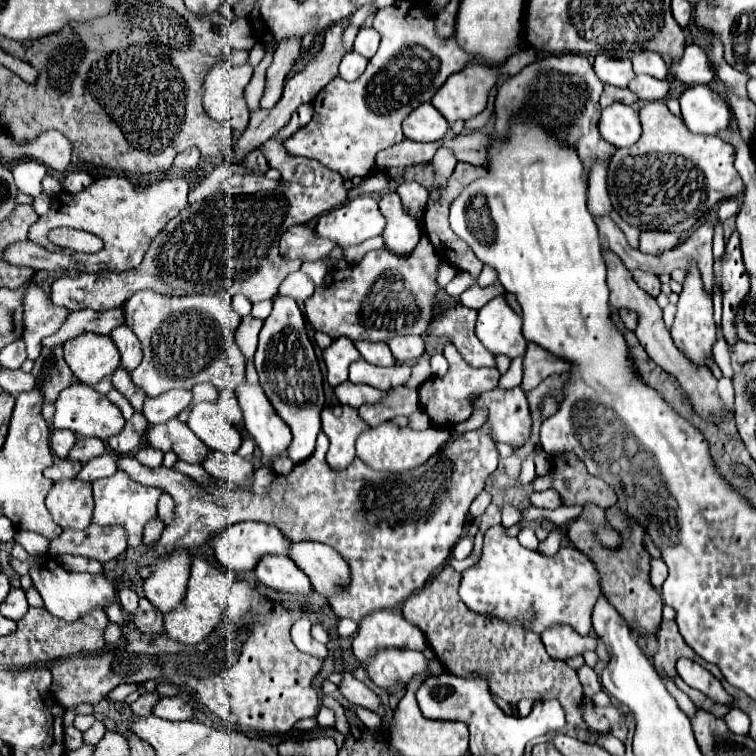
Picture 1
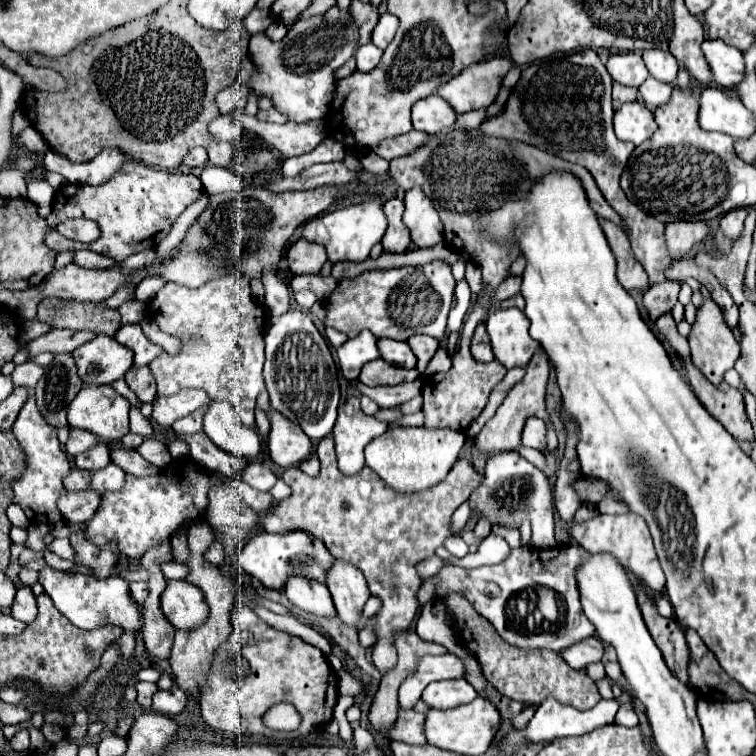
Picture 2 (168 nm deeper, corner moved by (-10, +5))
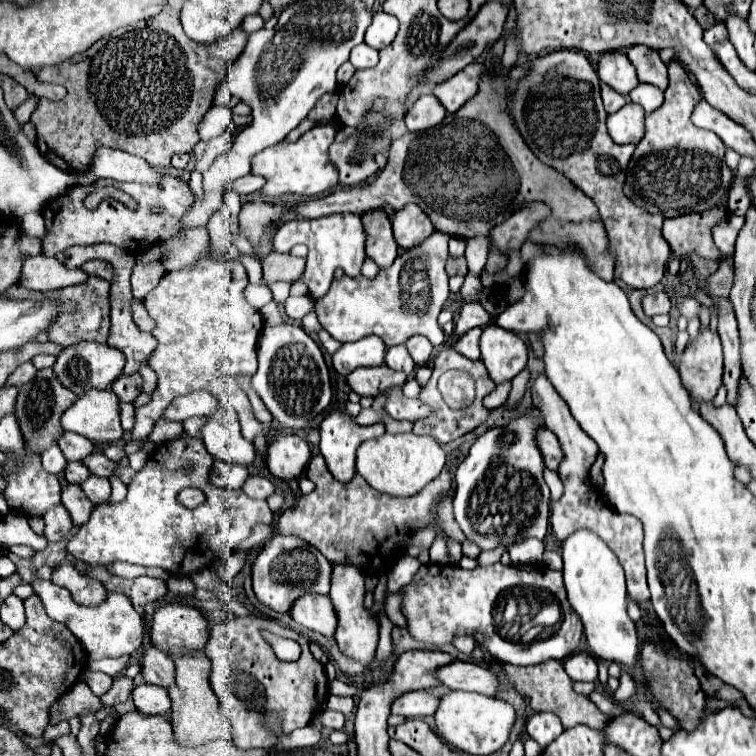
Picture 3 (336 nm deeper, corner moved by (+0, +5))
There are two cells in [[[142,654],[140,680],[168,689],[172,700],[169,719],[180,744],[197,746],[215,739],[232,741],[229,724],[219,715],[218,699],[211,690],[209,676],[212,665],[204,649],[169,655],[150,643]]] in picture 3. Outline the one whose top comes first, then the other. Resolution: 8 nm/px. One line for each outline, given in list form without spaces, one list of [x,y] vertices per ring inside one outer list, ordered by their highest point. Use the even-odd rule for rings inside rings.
[[[152,643],[145,646],[142,654],[141,682],[169,689],[175,683],[175,665],[172,655],[156,648]]]
[[[204,649],[172,654],[175,665],[175,683],[168,689],[172,700],[169,719],[176,740],[182,745],[197,746],[215,739],[232,741],[229,724],[219,715],[218,699],[211,690],[209,676],[211,660]]]

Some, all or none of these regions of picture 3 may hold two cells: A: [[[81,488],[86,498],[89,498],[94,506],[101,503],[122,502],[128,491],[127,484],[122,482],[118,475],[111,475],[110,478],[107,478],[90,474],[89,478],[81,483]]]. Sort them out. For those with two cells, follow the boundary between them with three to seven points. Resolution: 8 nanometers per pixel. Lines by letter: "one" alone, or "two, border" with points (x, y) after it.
A: two, border (110, 478), (111, 490), (108, 498), (103, 502)

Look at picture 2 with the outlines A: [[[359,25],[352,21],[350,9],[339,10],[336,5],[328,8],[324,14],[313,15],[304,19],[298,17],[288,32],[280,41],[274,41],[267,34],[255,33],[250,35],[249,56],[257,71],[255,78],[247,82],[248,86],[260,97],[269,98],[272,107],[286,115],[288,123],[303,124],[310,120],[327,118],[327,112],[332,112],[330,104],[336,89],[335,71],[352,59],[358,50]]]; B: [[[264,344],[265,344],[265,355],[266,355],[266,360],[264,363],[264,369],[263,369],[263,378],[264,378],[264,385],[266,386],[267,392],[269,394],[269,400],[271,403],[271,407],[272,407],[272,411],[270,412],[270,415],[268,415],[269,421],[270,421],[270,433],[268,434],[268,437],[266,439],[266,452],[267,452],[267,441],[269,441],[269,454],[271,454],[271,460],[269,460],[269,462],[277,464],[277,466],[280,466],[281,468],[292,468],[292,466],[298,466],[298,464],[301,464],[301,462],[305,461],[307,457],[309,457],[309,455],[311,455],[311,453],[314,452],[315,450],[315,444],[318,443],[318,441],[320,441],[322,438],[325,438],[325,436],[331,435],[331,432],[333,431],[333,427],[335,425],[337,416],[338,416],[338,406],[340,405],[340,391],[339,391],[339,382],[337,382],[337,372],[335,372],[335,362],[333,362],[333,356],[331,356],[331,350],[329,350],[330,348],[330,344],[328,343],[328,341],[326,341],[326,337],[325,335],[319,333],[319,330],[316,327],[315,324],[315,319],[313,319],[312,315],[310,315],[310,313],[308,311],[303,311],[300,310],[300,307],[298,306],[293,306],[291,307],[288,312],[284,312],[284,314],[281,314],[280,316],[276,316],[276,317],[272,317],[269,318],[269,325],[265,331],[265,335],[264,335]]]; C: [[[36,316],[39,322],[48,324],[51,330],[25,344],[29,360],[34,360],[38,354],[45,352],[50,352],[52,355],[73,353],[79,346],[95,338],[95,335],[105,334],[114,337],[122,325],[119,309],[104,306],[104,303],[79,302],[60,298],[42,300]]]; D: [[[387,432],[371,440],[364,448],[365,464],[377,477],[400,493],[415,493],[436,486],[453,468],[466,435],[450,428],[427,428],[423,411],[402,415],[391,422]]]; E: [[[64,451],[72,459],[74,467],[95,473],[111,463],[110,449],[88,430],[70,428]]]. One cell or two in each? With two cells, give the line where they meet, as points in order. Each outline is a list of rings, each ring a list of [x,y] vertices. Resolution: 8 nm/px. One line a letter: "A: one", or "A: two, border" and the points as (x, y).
A: one
B: two, border (272, 409), (293, 421), (314, 444)
C: two, border (51, 329), (90, 330), (96, 334)
D: two, border (423, 425), (394, 426), (389, 429)
E: two, border (100, 442), (86, 450), (72, 459)

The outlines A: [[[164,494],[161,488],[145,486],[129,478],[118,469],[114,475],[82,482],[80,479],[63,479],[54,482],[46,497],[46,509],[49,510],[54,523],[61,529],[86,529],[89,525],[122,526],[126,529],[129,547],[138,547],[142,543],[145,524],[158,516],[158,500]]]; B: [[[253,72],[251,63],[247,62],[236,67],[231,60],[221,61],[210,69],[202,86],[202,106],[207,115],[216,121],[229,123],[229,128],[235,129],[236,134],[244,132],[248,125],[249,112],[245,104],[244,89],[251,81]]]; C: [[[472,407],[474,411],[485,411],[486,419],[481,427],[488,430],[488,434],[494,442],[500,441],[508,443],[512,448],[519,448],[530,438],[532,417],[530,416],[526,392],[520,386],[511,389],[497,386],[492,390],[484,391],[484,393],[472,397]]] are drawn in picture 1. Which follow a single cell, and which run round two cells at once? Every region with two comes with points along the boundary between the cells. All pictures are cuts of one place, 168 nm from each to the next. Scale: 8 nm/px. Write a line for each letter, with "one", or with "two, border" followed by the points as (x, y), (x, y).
A: two, border (92, 482), (93, 503), (92, 523)
B: one
C: one

